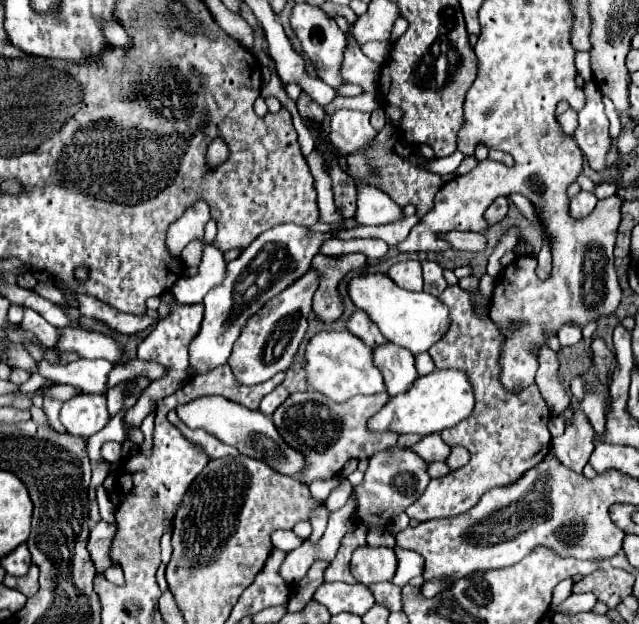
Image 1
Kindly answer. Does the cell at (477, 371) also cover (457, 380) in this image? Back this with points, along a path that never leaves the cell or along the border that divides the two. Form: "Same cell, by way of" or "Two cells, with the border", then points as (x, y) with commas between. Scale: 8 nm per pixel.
Two cells, with the border (435, 368), (461, 369), (466, 371), (475, 395), (475, 407), (472, 414), (464, 422), (441, 432)

